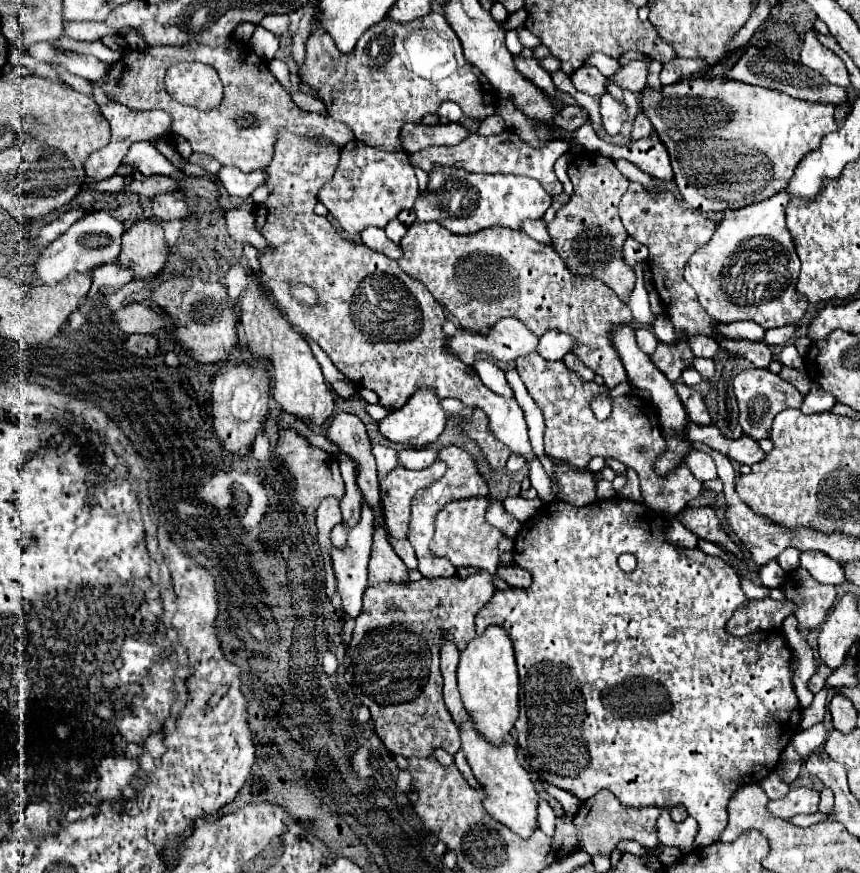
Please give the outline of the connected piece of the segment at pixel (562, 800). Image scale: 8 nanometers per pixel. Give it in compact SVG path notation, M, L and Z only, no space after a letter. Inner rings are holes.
M543 783L544 789L546 789L546 793L548 795L552 795L560 805L562 805L562 809L564 809L564 813L568 815L568 817L576 817L576 813L578 813L578 809L580 809L580 799L576 799L574 795L570 795L570 793L566 793L564 789L558 789L558 787L554 785L549 785L547 783Z

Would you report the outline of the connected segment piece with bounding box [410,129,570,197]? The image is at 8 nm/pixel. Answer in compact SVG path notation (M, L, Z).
M504 129L500 135L494 137L482 137L478 133L470 135L468 139L464 139L458 145L442 145L442 147L428 147L422 149L414 155L410 155L410 163L416 167L422 167L424 171L430 173L430 169L434 165L450 165L450 167L462 167L466 171L474 171L474 173L510 173L510 175L524 175L524 177L532 177L536 181L542 183L542 187L554 197L562 193L562 183L556 179L554 175L554 163L558 157L562 157L564 153L568 153L568 145L564 141L550 141L546 143L542 149L534 149L530 147L526 141L522 141L518 137L518 133Z

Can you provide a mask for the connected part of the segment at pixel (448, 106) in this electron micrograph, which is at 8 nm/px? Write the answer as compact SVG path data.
M450 101L442 103L442 107L438 109L438 113L440 113L442 117L448 117L452 123L458 123L458 121L464 117L462 109L460 109L456 103L450 103Z

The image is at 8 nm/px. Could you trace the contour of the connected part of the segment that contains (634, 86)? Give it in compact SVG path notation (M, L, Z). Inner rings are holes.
M646 55L646 59L640 61L630 61L628 65L620 67L618 71L618 85L622 89L630 89L634 93L640 93L646 87L646 79L648 79L648 67L654 59L650 55Z

